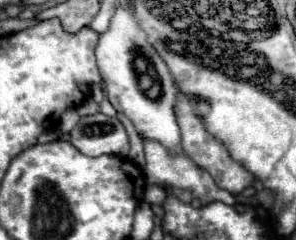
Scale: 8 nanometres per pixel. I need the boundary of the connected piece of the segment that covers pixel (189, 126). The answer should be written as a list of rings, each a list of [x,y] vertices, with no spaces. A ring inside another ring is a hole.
[[[179,93],[179,101],[175,105],[175,113],[177,113],[177,123],[181,127],[181,145],[183,145],[183,151],[195,161],[195,165],[199,165],[201,169],[205,169],[213,179],[215,179],[215,185],[219,185],[221,189],[229,191],[231,195],[239,195],[245,187],[249,187],[253,183],[253,175],[249,171],[245,171],[239,163],[235,163],[229,155],[227,155],[227,149],[217,143],[205,129],[203,129],[203,123],[201,119],[193,113],[191,109],[191,103],[187,97],[183,97]]]

